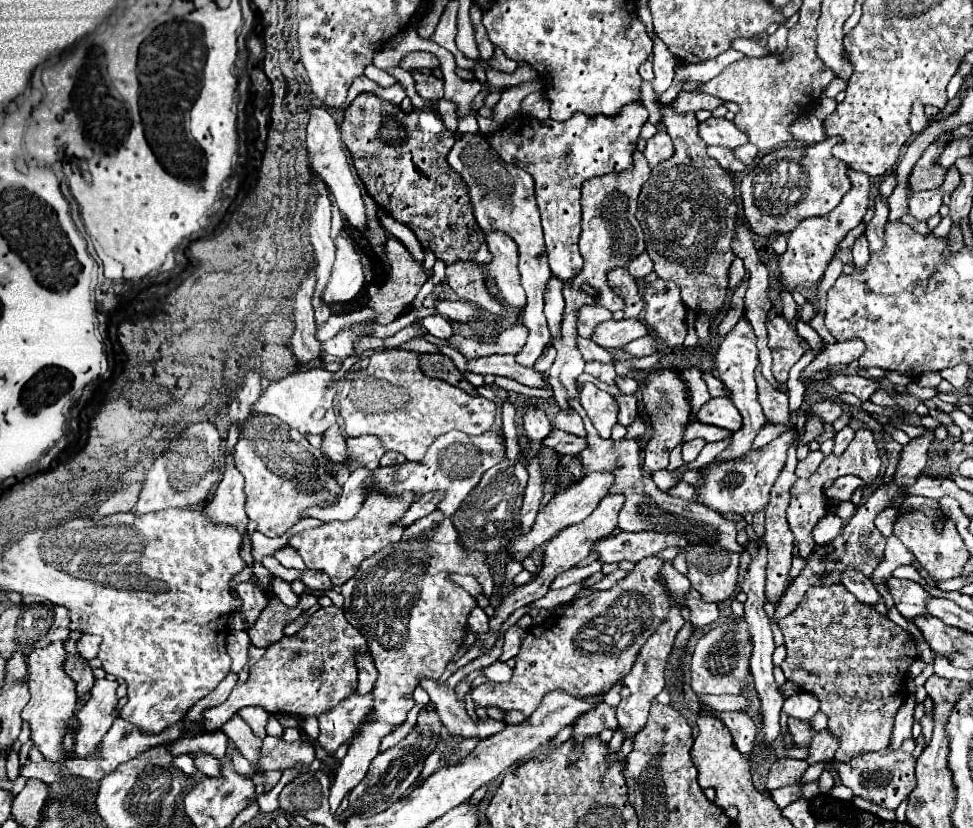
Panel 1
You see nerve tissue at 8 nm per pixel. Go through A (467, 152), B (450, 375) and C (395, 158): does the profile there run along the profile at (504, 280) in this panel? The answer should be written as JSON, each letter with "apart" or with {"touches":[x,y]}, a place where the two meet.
{"A":{"touches":[517,260]},"B":"apart","C":{"touches":[488,250]}}

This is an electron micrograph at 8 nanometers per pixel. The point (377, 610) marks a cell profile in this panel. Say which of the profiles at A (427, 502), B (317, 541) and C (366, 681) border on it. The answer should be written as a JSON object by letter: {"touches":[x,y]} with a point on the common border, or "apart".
{"A":{"touches":[421,517]},"B":{"touches":[374,556]},"C":{"touches":[376,668]}}

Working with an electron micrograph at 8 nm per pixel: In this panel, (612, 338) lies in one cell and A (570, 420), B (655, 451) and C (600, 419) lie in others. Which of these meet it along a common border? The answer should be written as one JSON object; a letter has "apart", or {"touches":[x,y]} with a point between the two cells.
{"A":"apart","B":"apart","C":"apart"}

